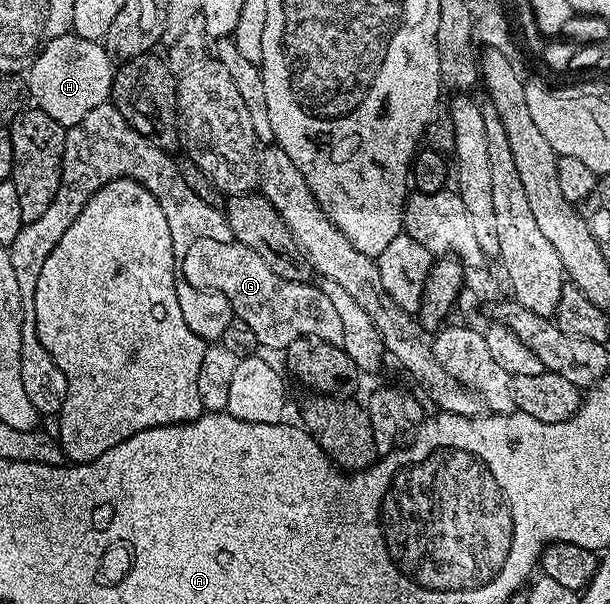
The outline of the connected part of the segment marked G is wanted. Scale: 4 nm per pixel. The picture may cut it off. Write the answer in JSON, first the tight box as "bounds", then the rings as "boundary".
{"bounds":[179,238,343,350],"boundary":[[[199,238],[180,257],[179,272],[184,283],[186,280],[191,287],[202,288],[202,293],[225,296],[231,302],[234,317],[251,326],[262,349],[285,350],[289,343],[304,336],[338,345],[343,342],[342,320],[316,283],[301,284],[300,279],[280,277],[255,250],[243,244]]]}

